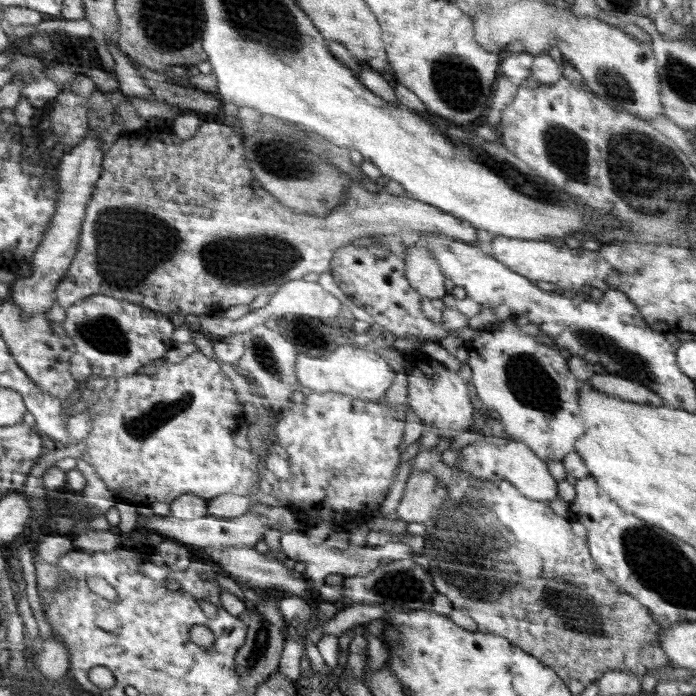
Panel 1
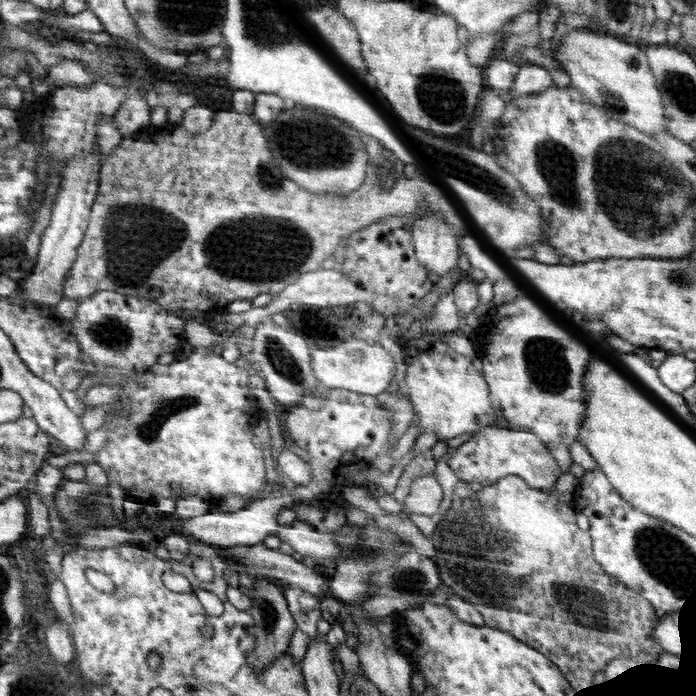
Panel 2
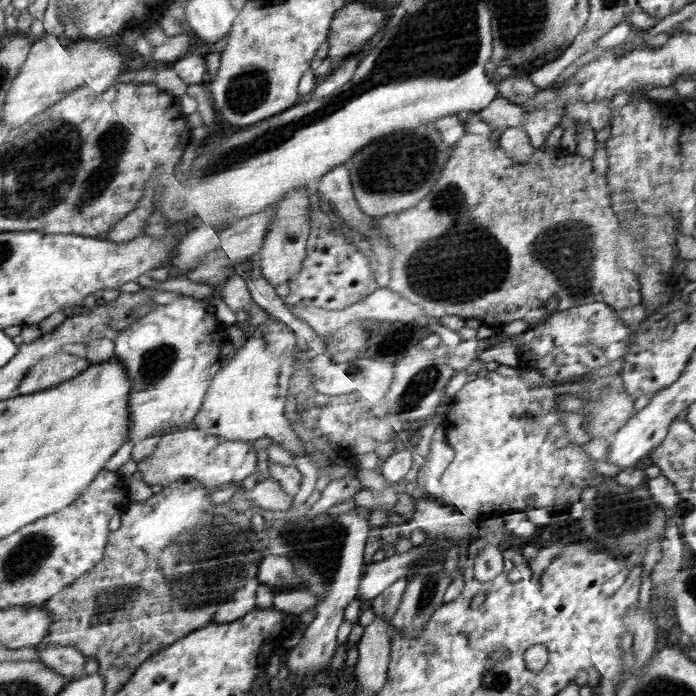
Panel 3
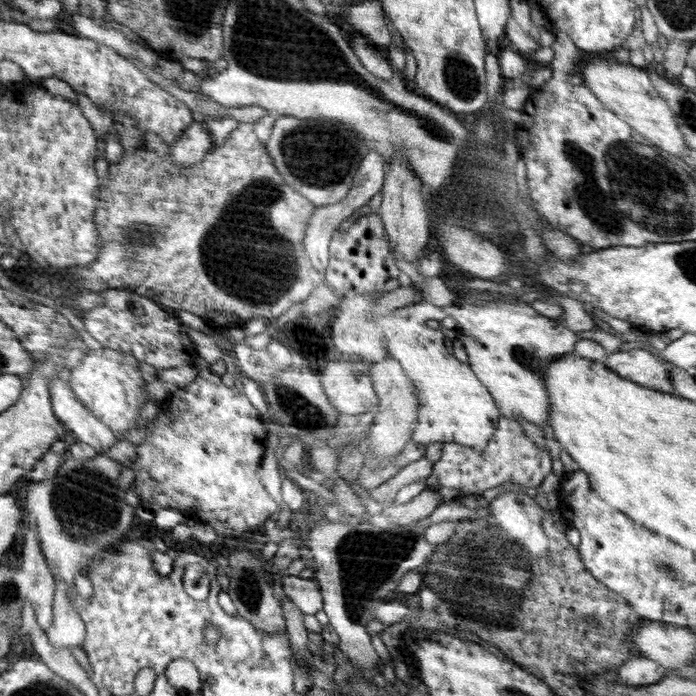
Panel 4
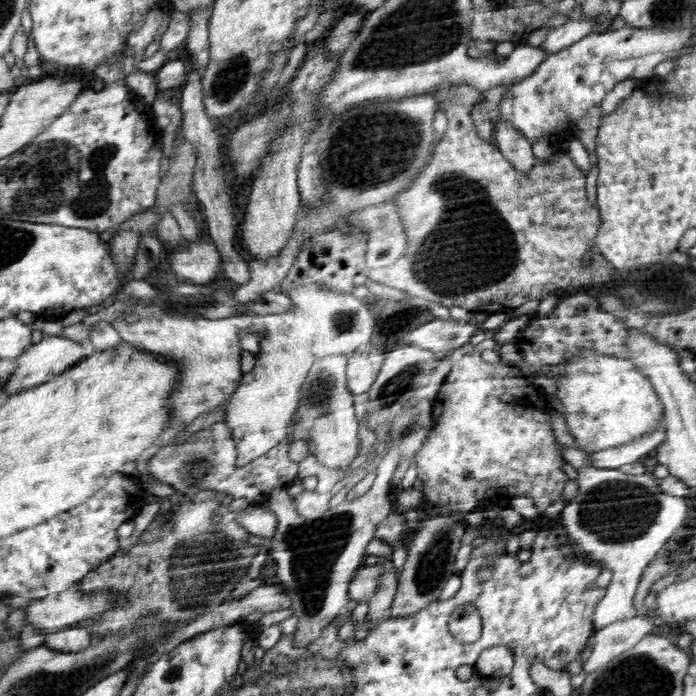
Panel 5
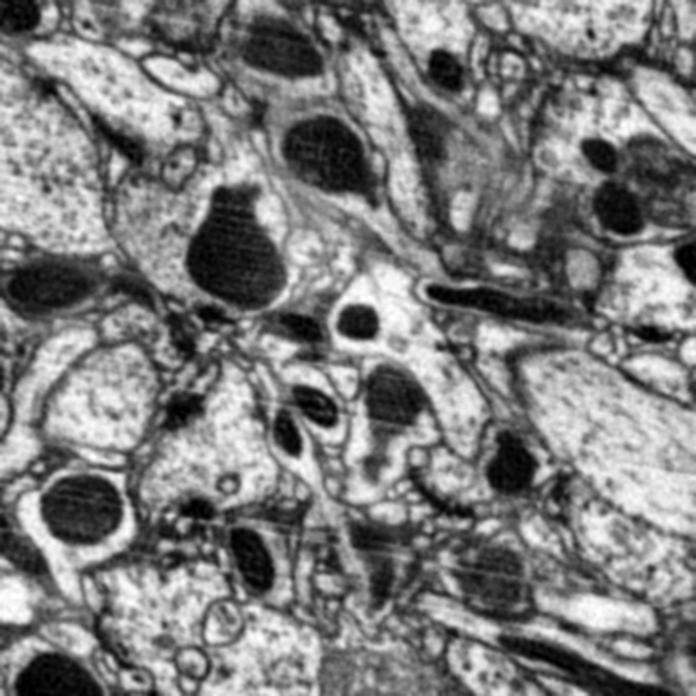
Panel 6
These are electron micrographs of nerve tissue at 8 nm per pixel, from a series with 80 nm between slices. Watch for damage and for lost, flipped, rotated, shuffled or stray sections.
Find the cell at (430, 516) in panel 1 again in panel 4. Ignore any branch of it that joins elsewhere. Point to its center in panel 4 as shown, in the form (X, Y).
(425, 504)

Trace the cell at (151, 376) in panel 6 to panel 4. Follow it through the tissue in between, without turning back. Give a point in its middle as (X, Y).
(109, 387)

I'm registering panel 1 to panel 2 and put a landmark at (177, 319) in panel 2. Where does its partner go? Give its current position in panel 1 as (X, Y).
(171, 324)

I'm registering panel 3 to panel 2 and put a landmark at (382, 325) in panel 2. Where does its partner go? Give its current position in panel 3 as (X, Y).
(330, 343)

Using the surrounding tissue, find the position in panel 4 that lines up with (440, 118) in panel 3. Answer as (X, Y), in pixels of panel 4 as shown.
(273, 115)

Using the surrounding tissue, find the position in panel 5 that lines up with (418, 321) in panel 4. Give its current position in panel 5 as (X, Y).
(276, 331)

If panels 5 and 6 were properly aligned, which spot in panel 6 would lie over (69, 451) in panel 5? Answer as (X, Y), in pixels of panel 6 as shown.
(618, 454)

